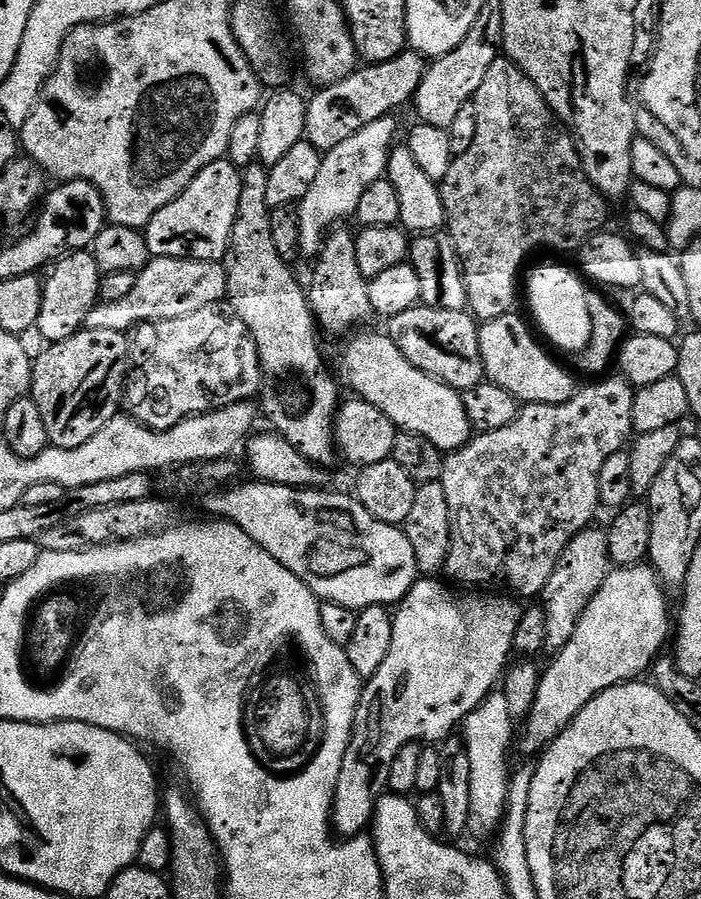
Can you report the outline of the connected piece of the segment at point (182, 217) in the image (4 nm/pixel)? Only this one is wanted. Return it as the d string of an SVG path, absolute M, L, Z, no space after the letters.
M216 160L206 166L143 229L148 243L149 257L178 258L179 260L223 261L230 246L230 234L234 230L234 218L238 218L238 194L242 194L241 169L231 160Z

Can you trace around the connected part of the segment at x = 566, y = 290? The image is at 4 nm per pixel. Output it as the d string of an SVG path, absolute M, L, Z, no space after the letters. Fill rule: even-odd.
M544 264L541 268L534 269L528 280L528 304L532 307L531 319L534 324L536 319L535 327L544 331L543 339L553 349L561 348L564 352L572 352L571 354L583 352L590 342L590 310L586 307L589 289L585 281L577 276L568 268Z

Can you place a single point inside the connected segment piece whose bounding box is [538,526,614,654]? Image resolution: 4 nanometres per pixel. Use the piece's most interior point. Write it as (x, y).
(585, 564)

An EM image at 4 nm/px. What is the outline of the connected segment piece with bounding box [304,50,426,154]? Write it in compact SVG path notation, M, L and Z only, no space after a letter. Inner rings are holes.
M405 50L381 64L365 63L342 78L342 82L321 87L308 100L305 137L322 154L334 150L338 142L346 142L346 138L370 126L370 122L391 116L397 111L395 108L402 107L407 100L409 103L416 95L418 82L422 82L425 67L425 57Z

